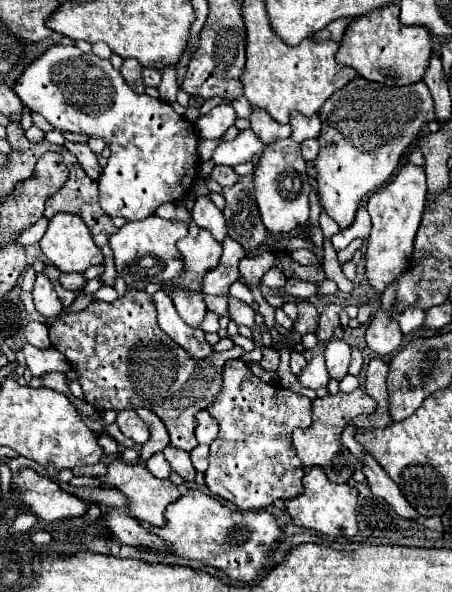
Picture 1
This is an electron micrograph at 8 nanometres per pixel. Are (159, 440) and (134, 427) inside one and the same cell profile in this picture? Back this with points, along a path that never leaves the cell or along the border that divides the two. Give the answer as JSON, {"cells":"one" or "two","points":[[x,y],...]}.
{"cells":"two","points":[[136,410],[140,418],[148,425],[150,433],[150,439],[139,447]]}

